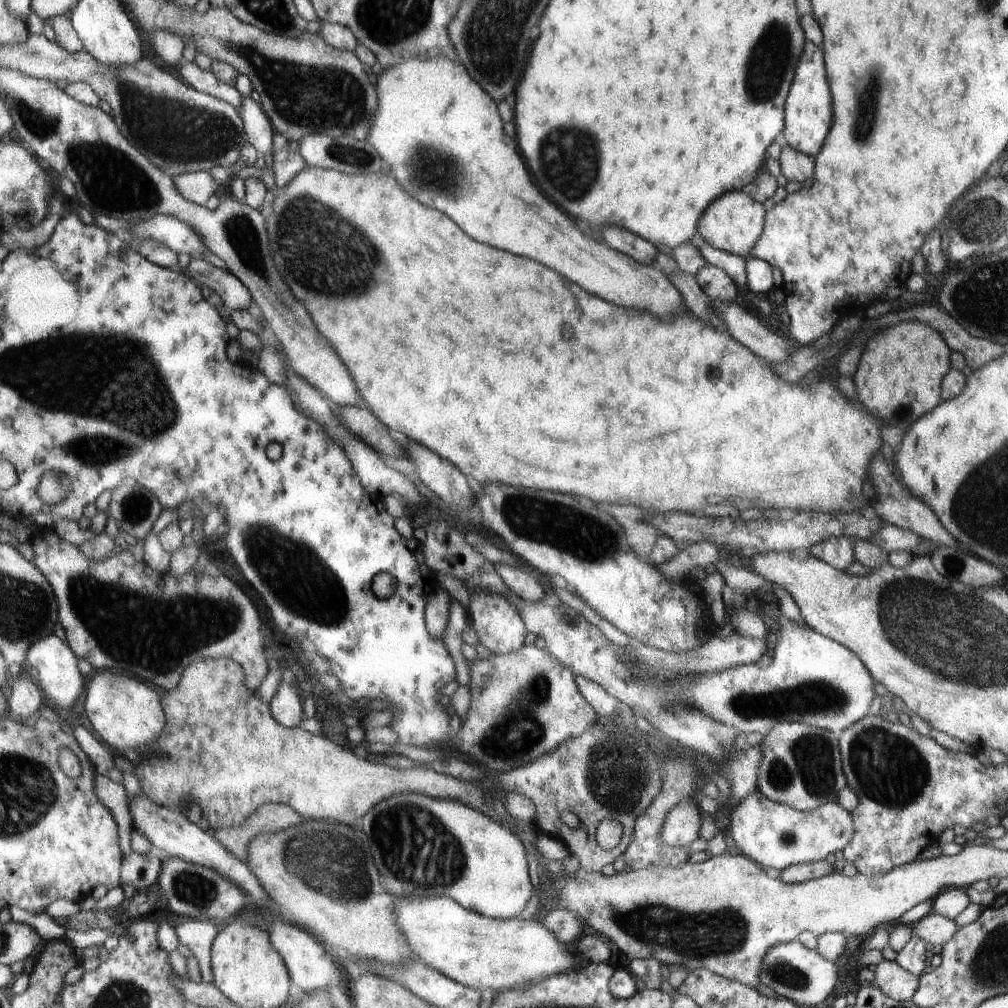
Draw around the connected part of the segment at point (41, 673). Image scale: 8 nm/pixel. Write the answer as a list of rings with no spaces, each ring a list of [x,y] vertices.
[[[50,633],[46,638],[32,644],[26,656],[26,668],[34,668],[38,672],[38,687],[44,694],[46,701],[54,700],[54,704],[68,710],[83,693],[84,678],[78,671],[78,657],[72,652],[66,641],[60,640],[58,636]]]

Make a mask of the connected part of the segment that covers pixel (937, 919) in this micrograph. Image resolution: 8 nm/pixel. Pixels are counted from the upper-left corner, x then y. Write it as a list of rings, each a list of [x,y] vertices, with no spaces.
[[[929,913],[910,927],[924,944],[930,943],[933,947],[943,946],[948,940],[952,940],[959,928],[954,921],[937,913]]]

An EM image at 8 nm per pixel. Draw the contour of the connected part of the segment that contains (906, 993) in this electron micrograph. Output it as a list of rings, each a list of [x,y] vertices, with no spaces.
[[[885,961],[877,966],[874,970],[877,988],[893,1000],[913,1001],[921,976],[910,974],[895,961]]]

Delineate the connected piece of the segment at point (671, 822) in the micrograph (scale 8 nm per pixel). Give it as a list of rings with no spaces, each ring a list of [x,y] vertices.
[[[691,798],[682,800],[675,808],[672,808],[662,824],[660,838],[664,844],[672,848],[686,849],[698,834],[703,832],[701,827],[700,807],[694,804]]]

